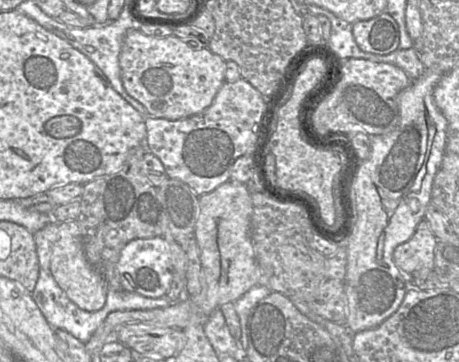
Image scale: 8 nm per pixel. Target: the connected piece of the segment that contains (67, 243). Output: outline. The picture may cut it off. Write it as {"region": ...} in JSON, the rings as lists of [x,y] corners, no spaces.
{"region":[[[76,220],[59,224],[58,238],[51,252],[50,271],[68,298],[80,309],[98,311],[105,305],[107,283],[86,257],[80,227]]]}

